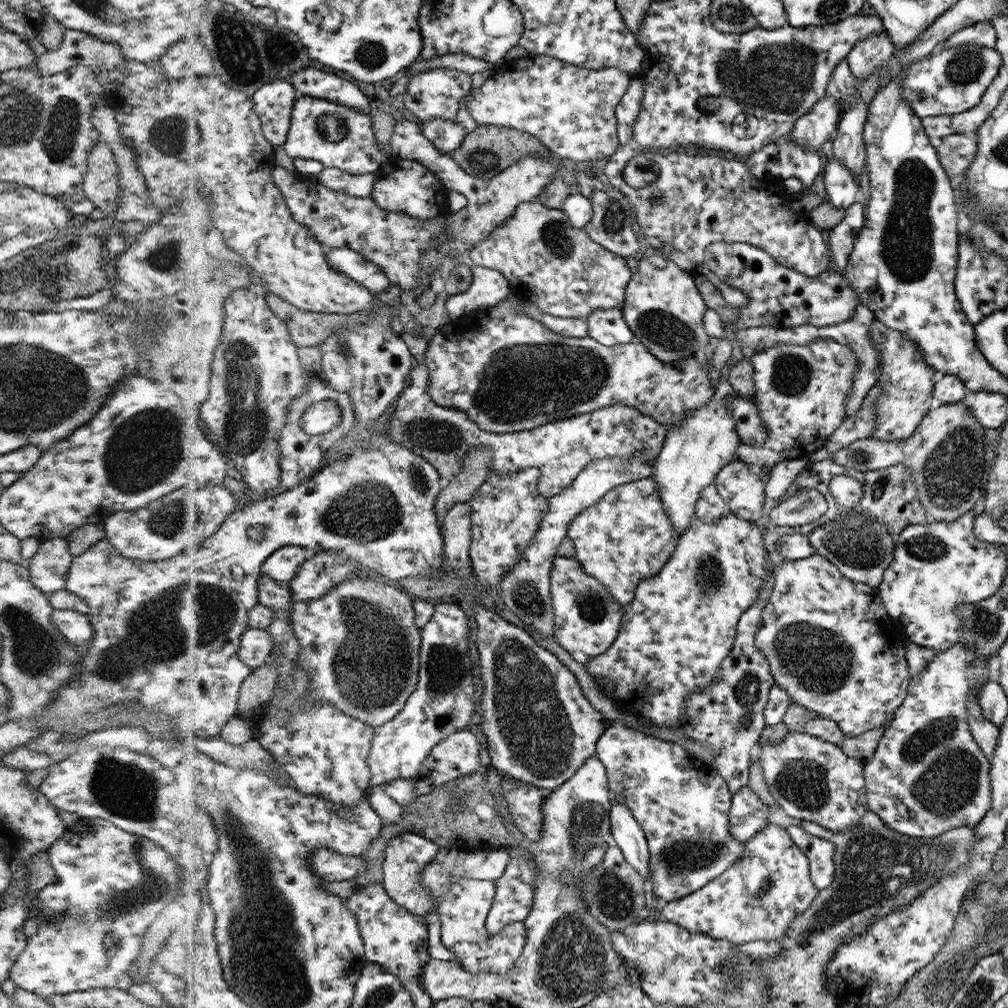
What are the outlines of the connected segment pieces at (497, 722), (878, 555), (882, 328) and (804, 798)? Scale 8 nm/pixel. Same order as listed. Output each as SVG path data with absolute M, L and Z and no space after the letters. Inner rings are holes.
M465 502L455 503L439 522L444 542L443 558L456 572L456 577L464 584L463 604L473 618L475 636L475 665L481 677L482 694L479 705L482 712L481 730L485 735L486 748L490 763L501 774L514 780L552 791L559 788L596 752L595 740L599 740L605 729L607 720L589 706L589 702L581 696L575 676L555 660L555 656L543 648L539 648L527 632L517 625L497 616L493 610L485 608L474 601L474 594L483 591L472 573L469 562L469 506Z
M856 511L848 512L845 517L837 517L825 524L822 524L808 532L809 545L813 547L814 554L827 559L845 574L845 578L853 578L853 582L865 582L867 586L877 586L880 584L884 568L889 566L893 560L893 545L898 538L898 534L890 535L885 523L874 521L873 518L860 515Z
M877 320L872 322L871 328L872 345L878 352L880 360L876 383L882 386L882 392L874 404L875 429L869 438L877 442L907 440L912 437L920 421L931 408L929 400L931 400L931 388L933 388L933 382L931 382L933 369L922 359L916 344L899 331Z
M787 732L779 743L756 747L765 786L787 816L814 822L831 832L847 832L868 812L863 762L848 756L831 742L804 732Z

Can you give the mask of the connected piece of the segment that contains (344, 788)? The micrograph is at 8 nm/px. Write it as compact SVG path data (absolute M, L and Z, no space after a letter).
M261 575L258 584L260 604L279 614L274 624L266 629L273 635L274 650L277 650L275 662L279 683L274 694L275 697L281 696L281 701L262 711L261 719L255 724L255 738L290 774L299 792L323 796L344 806L356 806L364 798L374 797L368 756L372 752L375 727L345 714L328 702L306 698L311 692L310 674L298 664L301 645L292 625L295 602L292 602L290 582Z

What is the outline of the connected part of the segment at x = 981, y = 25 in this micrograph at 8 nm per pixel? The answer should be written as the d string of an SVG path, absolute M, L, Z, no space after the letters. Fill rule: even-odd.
M976 22L969 26L963 27L961 30L954 32L944 40L943 44L939 44L931 53L935 54L939 50L953 48L959 44L969 43L978 44L979 46L987 46L994 48L996 42L996 31L990 22Z

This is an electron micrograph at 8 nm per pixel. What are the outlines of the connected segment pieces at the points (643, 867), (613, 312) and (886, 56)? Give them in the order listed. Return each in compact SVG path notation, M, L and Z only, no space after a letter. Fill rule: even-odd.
M611 802L611 833L610 840L624 853L624 857L638 873L648 881L648 847L639 823L632 812L623 803Z
M595 309L585 318L588 325L587 337L603 346L629 343L632 331L623 319L620 309Z
M884 30L864 40L858 40L845 58L849 73L857 82L863 81L867 75L874 73L876 68L884 68L892 58L893 52L892 39Z

